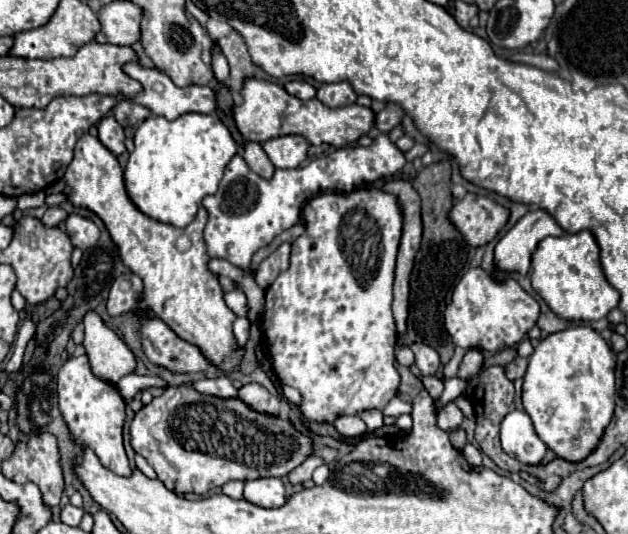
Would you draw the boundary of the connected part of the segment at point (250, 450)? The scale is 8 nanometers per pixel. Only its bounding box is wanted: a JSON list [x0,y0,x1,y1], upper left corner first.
[131,386,313,494]

